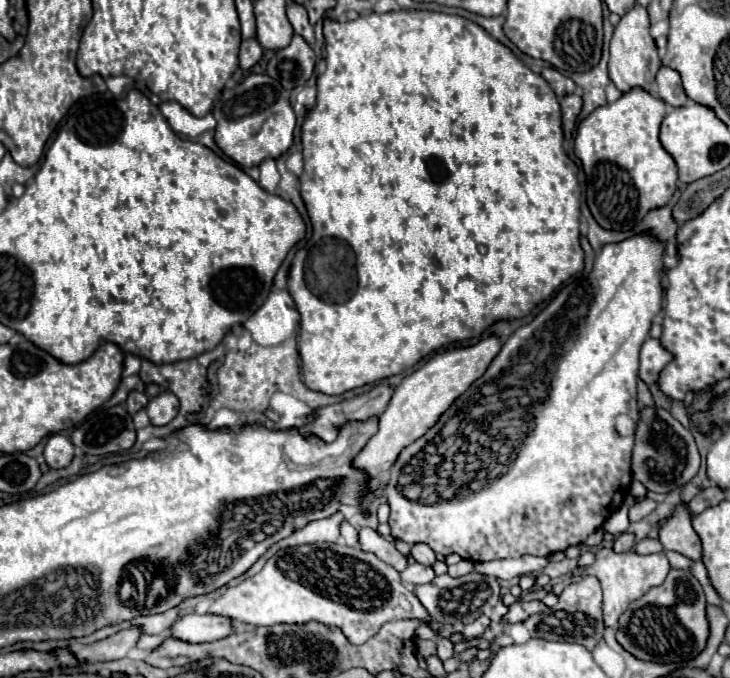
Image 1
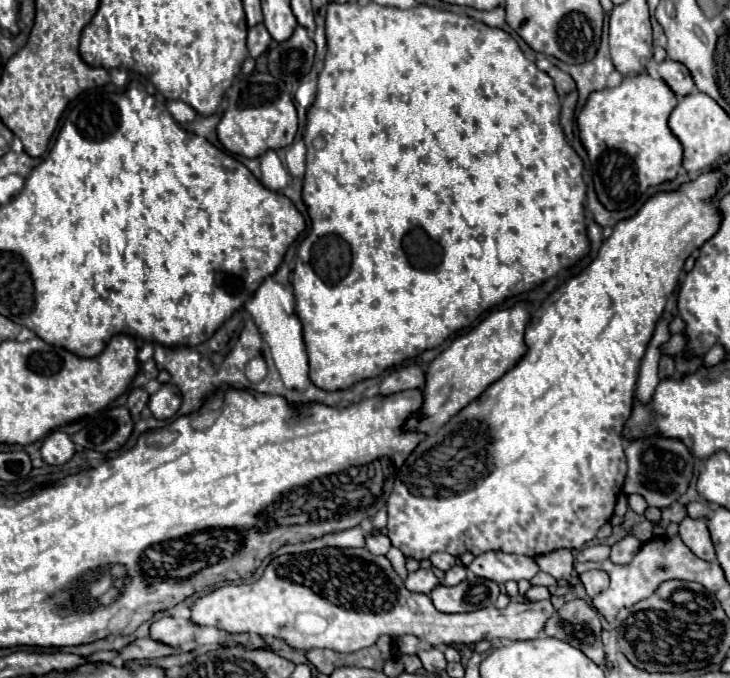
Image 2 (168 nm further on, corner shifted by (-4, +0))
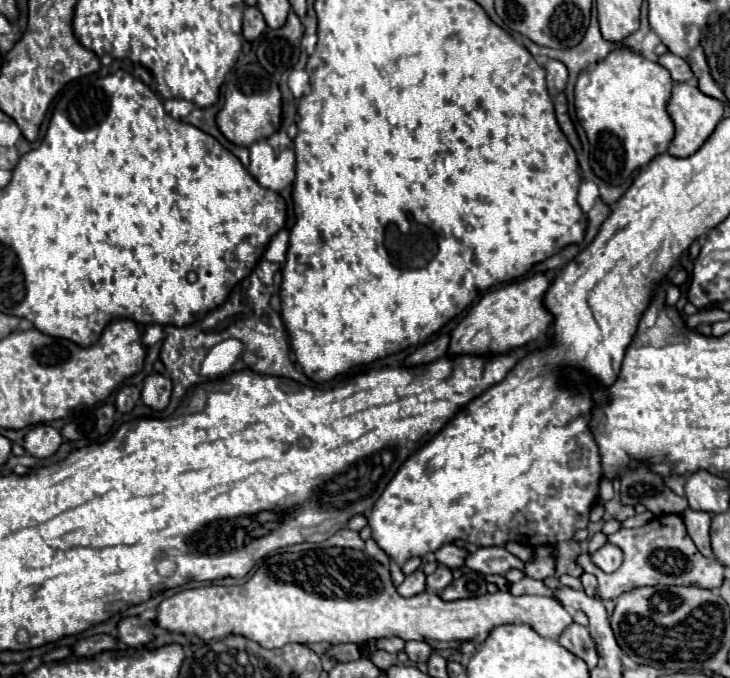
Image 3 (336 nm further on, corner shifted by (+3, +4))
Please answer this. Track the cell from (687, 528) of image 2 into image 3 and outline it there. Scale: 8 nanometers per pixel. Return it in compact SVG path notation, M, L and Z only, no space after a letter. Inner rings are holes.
M687 509L687 511L683 513L683 521L685 521L687 533L689 533L689 537L693 539L693 543L697 545L699 553L701 553L701 555L705 555L705 557L713 557L713 551L711 551L711 543L709 543L711 513Z

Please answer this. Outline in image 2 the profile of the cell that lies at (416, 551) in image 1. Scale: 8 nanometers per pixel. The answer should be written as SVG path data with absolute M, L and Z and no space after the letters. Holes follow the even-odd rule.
M434 553L430 557L430 563L432 563L432 567L438 567L438 569L446 571L446 569L450 569L456 563L456 557L452 557L450 553Z

